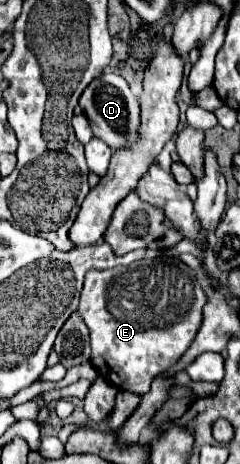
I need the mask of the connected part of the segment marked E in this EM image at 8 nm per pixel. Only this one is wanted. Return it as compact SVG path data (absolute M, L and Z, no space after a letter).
M141 259L131 263L131 267L117 269L91 269L85 275L85 285L81 291L79 313L89 327L91 337L91 363L117 389L127 389L137 395L145 395L149 391L151 381L157 373L167 371L175 365L181 355L191 345L199 325L201 325L201 309L205 305L205 293L199 283L191 279L191 269L179 259Z

